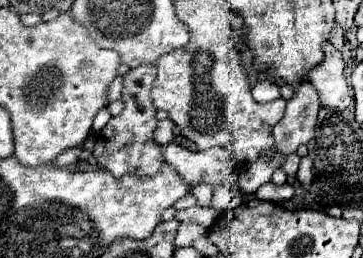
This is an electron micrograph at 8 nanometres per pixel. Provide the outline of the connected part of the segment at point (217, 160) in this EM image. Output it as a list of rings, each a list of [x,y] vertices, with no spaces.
[[[171,143],[171,145],[165,145],[163,149],[165,149],[165,161],[175,167],[179,177],[187,183],[189,191],[199,183],[205,183],[205,185],[211,185],[211,187],[219,187],[219,185],[225,185],[225,183],[237,185],[239,169],[235,169],[235,165],[233,165],[235,155],[227,153],[227,149],[223,149],[223,147],[213,147],[213,149],[207,149],[207,151],[189,151],[189,149],[185,149],[177,143]]]

